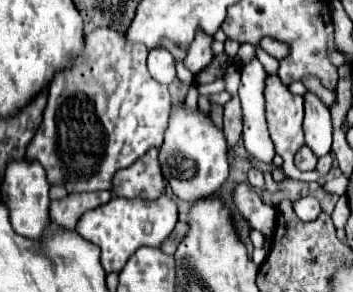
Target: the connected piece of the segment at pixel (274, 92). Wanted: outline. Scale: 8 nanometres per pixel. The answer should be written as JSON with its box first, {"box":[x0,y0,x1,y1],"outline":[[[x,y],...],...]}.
{"box":[264,75,324,182],"outline":[[[276,75],[266,77],[266,87],[264,87],[264,97],[266,97],[266,121],[270,129],[270,137],[274,141],[276,153],[282,155],[284,159],[284,173],[290,179],[300,179],[300,181],[321,182],[324,178],[315,170],[315,173],[302,173],[294,167],[294,153],[304,145],[304,131],[302,131],[302,119],[304,119],[304,97],[290,93],[286,87],[282,87],[282,81]]]}

